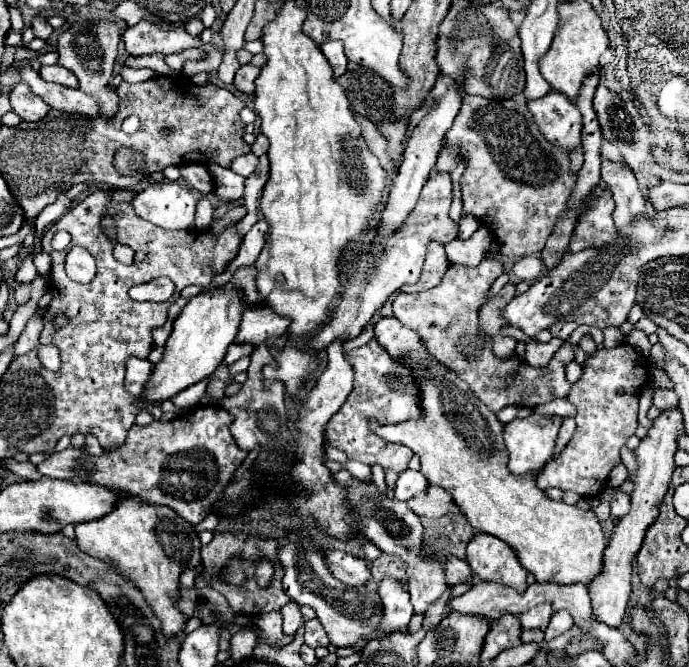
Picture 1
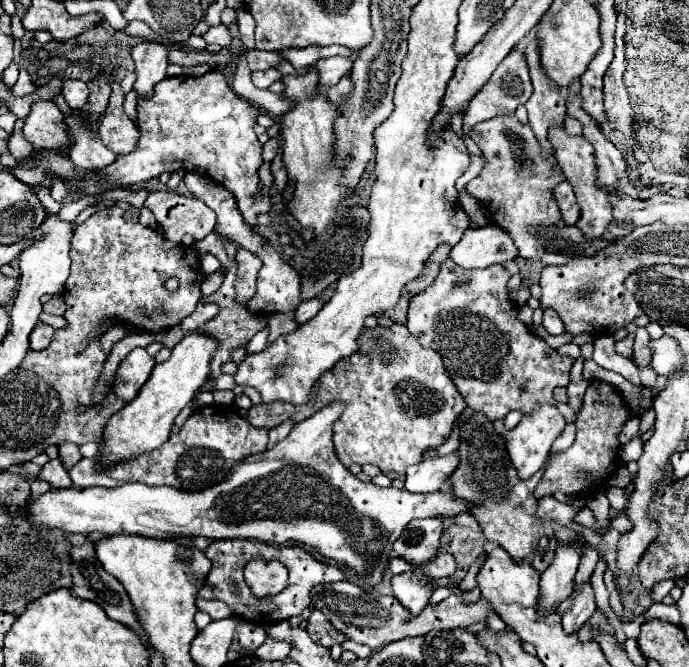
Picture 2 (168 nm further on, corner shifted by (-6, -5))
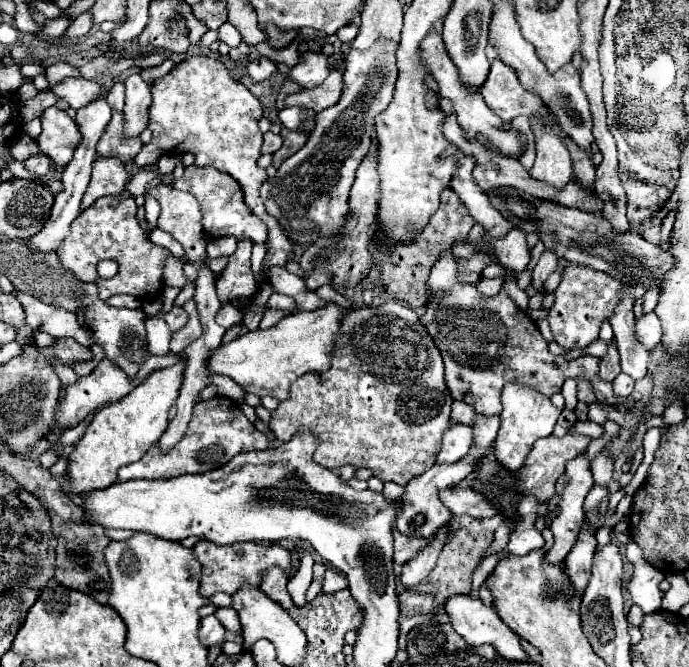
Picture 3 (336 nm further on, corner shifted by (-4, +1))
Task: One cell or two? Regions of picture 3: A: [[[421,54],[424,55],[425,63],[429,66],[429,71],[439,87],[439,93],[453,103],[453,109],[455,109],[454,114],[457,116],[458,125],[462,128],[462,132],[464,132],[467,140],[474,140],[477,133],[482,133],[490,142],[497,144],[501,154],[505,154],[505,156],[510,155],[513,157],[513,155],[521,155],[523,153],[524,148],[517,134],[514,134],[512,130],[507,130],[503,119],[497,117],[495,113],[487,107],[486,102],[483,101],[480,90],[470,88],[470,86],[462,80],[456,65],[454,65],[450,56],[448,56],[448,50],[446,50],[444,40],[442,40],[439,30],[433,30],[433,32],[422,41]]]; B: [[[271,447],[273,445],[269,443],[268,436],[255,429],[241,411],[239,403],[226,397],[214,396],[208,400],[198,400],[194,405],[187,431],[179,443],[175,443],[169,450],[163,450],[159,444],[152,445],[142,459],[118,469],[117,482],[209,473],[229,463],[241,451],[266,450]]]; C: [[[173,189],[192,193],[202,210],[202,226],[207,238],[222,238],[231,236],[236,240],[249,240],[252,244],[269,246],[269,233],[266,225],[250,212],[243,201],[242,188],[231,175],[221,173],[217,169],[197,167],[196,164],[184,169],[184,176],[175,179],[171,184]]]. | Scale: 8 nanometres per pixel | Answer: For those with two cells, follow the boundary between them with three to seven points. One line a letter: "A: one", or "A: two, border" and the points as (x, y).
A: one
B: one
C: one

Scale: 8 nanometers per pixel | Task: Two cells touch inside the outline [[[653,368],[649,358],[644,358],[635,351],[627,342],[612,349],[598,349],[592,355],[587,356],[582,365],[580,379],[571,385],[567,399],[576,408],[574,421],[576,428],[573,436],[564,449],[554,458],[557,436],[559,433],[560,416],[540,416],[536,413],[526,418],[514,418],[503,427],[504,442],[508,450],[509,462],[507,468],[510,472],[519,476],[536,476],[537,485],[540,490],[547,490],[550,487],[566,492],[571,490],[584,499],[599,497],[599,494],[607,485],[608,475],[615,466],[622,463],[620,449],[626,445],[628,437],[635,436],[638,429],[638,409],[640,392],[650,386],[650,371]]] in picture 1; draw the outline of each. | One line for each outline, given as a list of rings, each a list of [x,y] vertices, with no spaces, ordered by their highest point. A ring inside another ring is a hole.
[[[627,342],[608,350],[603,347],[587,356],[580,379],[571,385],[567,394],[568,401],[576,408],[576,428],[558,456],[537,473],[540,490],[553,487],[564,492],[571,490],[584,499],[599,497],[607,485],[610,471],[622,463],[620,449],[626,445],[628,437],[636,435],[638,395],[650,386],[652,368],[649,358],[641,356]]]
[[[536,413],[526,418],[514,418],[503,427],[504,442],[508,450],[507,468],[519,476],[536,476],[549,460],[554,458],[557,436],[561,425],[560,416],[540,416]]]

